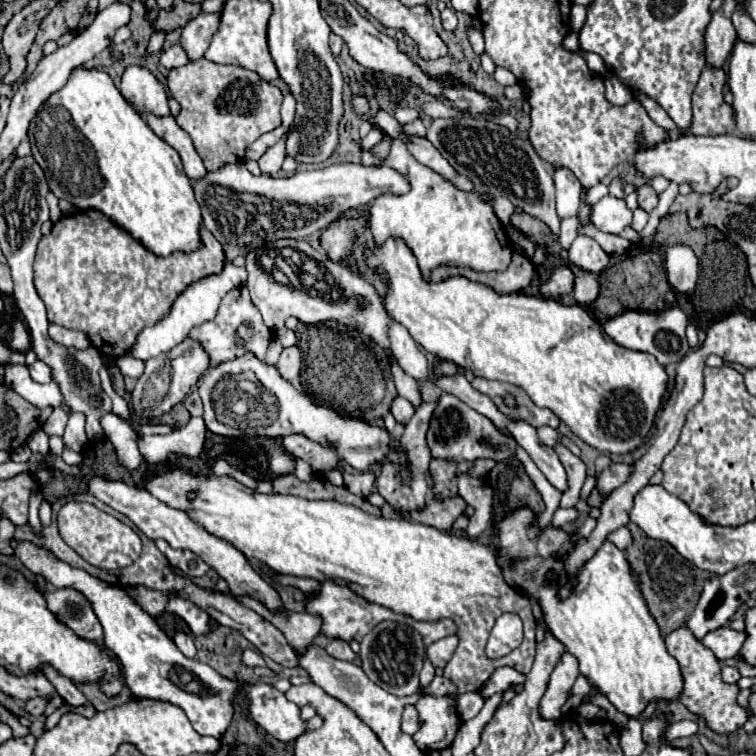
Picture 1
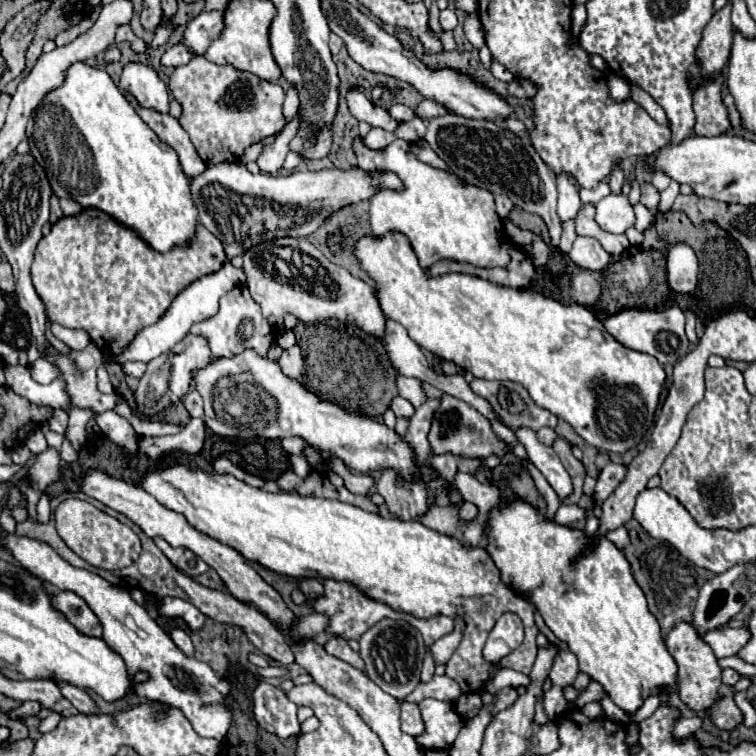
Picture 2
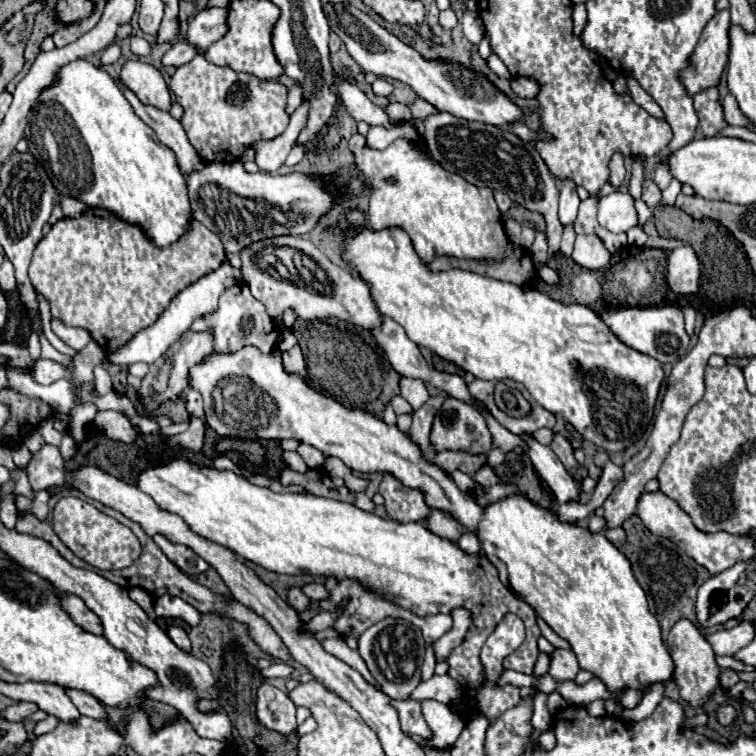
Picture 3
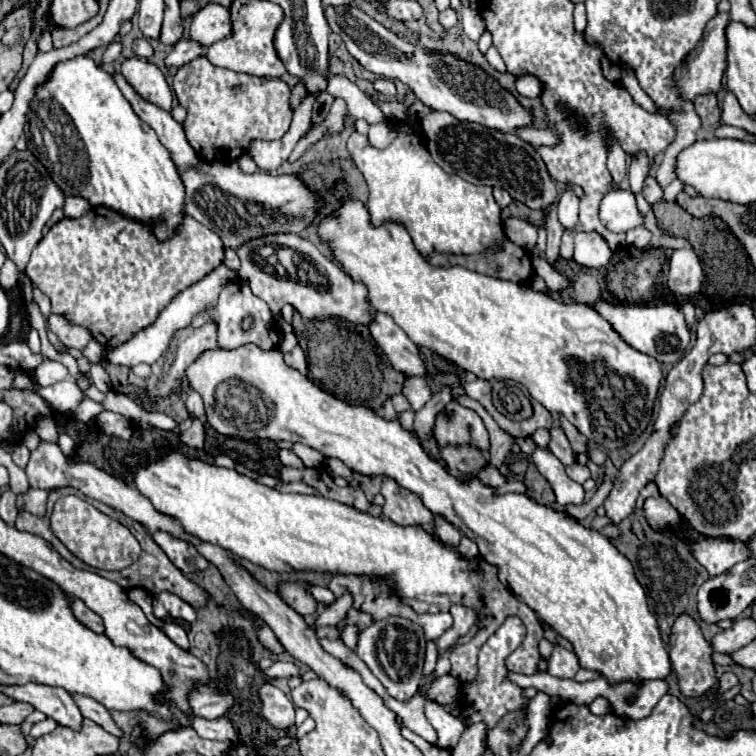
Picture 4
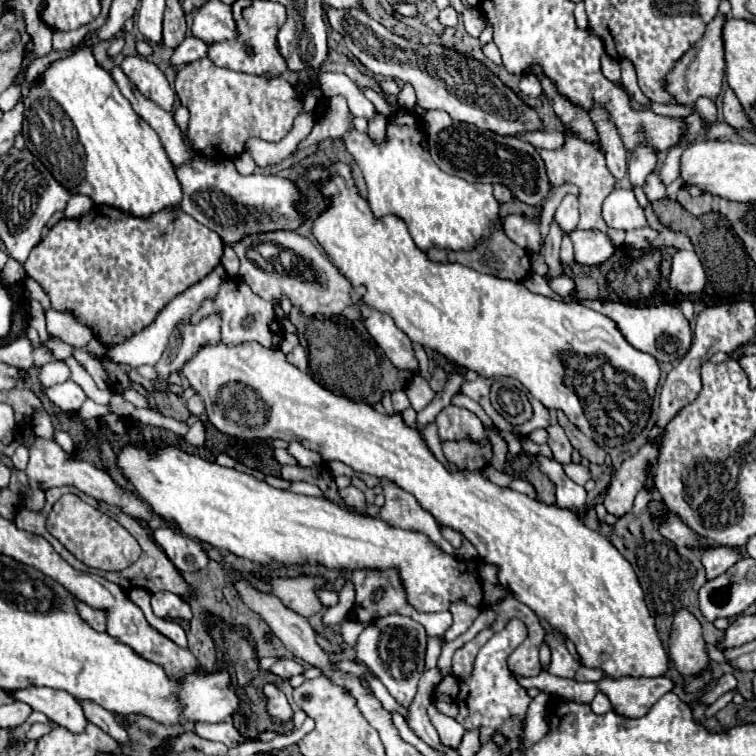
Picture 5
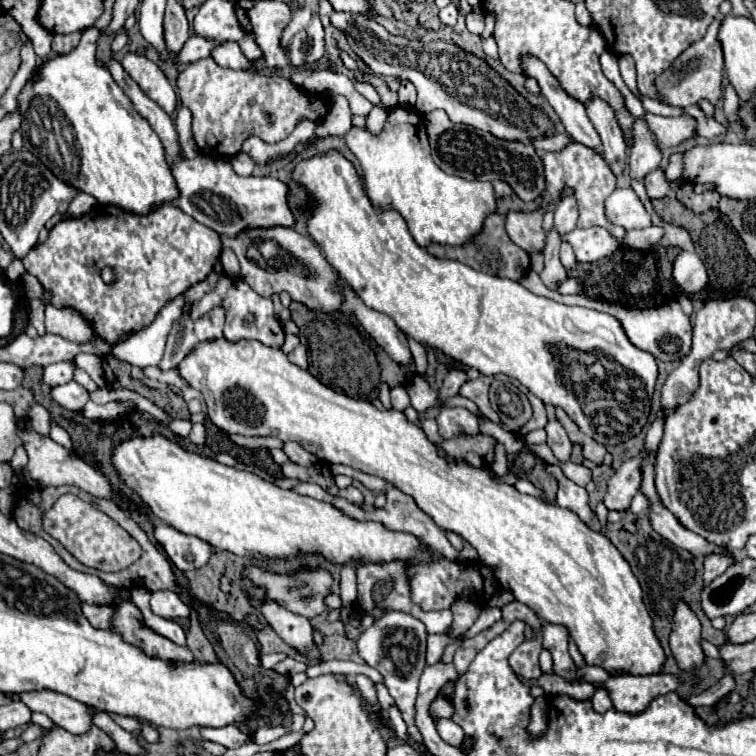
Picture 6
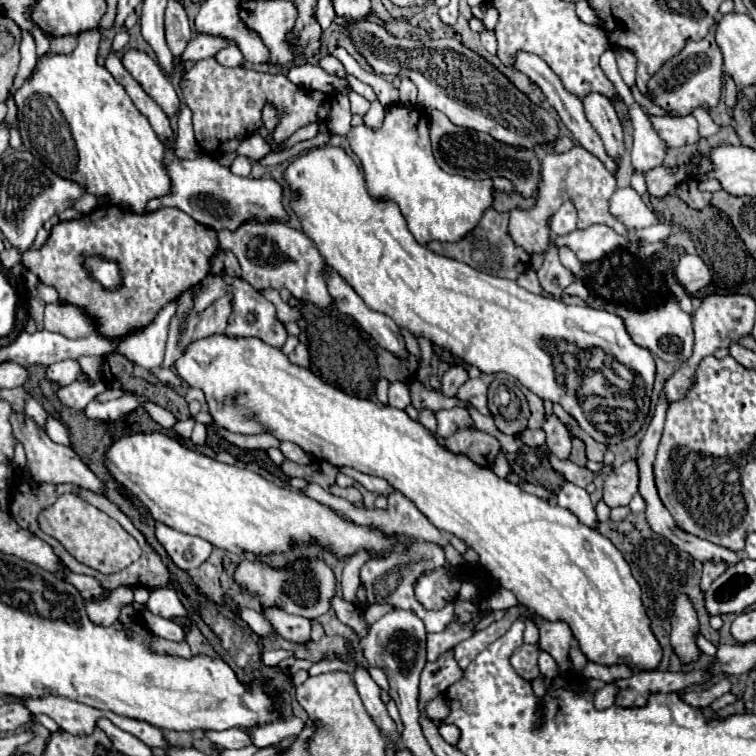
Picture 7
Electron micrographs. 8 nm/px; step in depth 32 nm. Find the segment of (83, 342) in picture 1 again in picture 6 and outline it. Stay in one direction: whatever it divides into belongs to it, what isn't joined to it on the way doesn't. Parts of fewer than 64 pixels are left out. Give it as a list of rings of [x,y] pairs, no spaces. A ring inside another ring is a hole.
[[[46,304],[46,332],[64,336],[72,342],[86,342],[94,330],[74,308],[56,308]]]

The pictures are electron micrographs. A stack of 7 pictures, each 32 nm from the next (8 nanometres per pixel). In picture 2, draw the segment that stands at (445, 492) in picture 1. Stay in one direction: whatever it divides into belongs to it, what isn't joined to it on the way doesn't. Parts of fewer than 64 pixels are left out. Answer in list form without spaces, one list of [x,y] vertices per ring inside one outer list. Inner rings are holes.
[[[444,454],[444,456],[434,456],[430,460],[430,466],[436,468],[440,472],[440,476],[448,482],[454,480],[454,474],[460,468],[468,468],[470,474],[474,474],[478,470],[478,460],[468,460],[466,456],[452,456],[452,454]]]

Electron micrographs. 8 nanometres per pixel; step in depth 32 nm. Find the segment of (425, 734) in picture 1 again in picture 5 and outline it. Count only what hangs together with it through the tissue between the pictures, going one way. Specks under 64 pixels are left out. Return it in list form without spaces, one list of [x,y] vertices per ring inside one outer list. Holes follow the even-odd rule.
[[[428,708],[428,716],[434,724],[434,728],[438,730],[440,734],[440,740],[442,744],[446,746],[452,746],[452,748],[458,748],[460,742],[462,742],[462,736],[464,736],[464,728],[454,720],[454,718],[448,718],[444,714],[440,714],[436,708]]]

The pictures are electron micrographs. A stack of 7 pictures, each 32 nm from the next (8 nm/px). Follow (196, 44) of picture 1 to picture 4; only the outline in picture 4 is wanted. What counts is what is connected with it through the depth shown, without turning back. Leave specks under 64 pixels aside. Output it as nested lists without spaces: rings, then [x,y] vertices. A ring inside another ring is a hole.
[[[210,2],[200,12],[196,12],[190,26],[192,40],[208,48],[210,44],[228,36],[232,36],[232,20],[226,6],[218,2]]]

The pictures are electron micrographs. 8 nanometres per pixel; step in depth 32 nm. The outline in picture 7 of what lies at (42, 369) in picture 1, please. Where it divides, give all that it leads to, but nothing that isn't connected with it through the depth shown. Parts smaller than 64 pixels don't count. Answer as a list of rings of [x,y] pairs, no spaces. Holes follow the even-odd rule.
[[[62,360],[58,364],[52,364],[46,370],[46,378],[58,384],[70,384],[74,380],[78,380],[84,374],[84,370],[80,368],[78,360]]]

